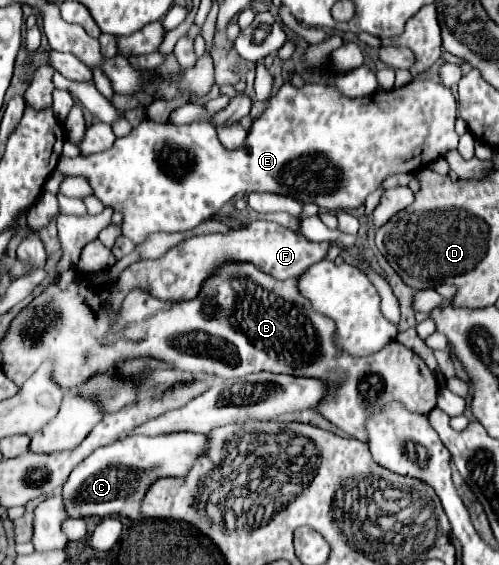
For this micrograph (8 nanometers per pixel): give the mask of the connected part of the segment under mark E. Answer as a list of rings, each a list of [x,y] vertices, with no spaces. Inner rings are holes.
[[[410,81],[400,89],[354,99],[342,95],[336,87],[306,83],[302,89],[296,89],[286,83],[270,97],[266,111],[254,121],[246,145],[238,151],[224,149],[210,123],[176,125],[144,119],[130,135],[116,139],[108,151],[74,159],[62,155],[56,169],[64,177],[86,177],[94,195],[106,207],[122,213],[122,235],[134,243],[144,243],[154,233],[192,231],[202,221],[212,219],[234,195],[250,191],[278,191],[302,203],[312,201],[324,209],[356,209],[380,187],[386,175],[418,171],[448,149],[456,149],[458,135],[454,133],[454,121],[456,99],[448,87],[436,81]]]

